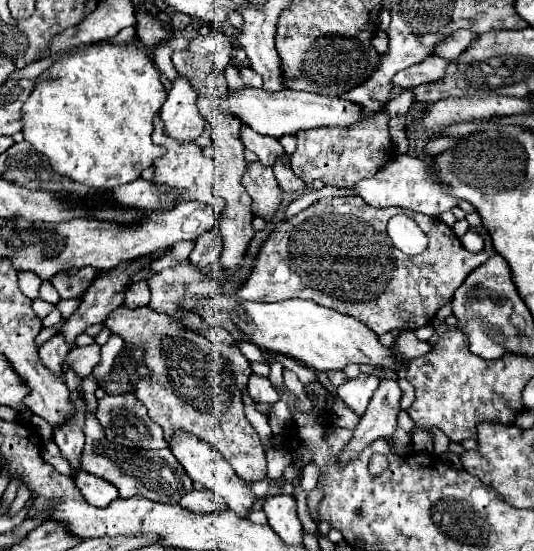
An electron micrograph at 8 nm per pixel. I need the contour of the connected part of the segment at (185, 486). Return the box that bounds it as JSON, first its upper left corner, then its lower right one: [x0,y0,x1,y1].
[81,412,193,504]

